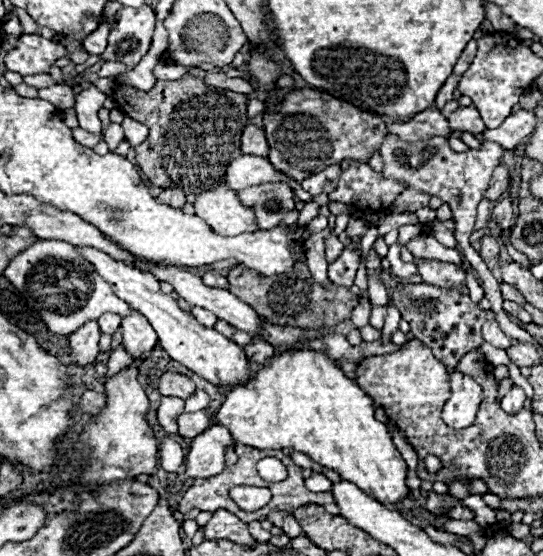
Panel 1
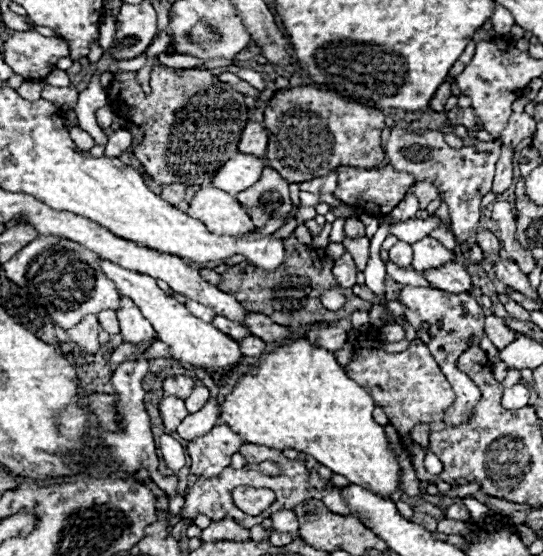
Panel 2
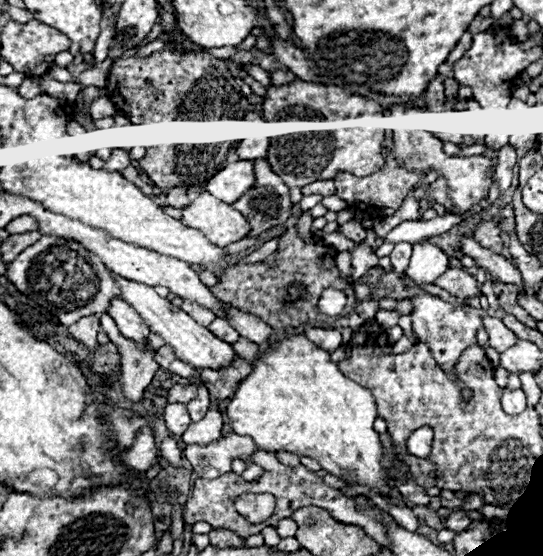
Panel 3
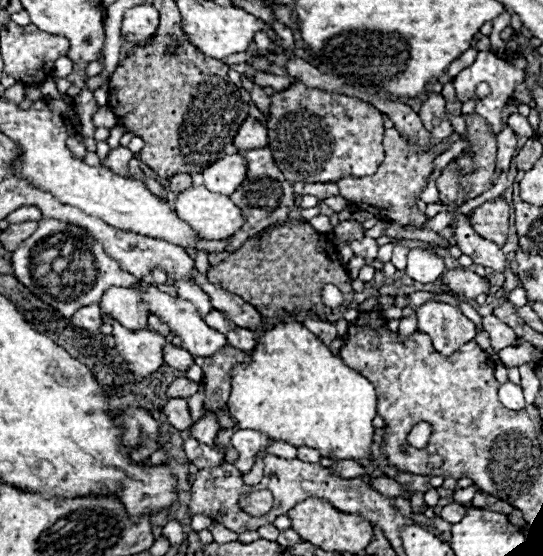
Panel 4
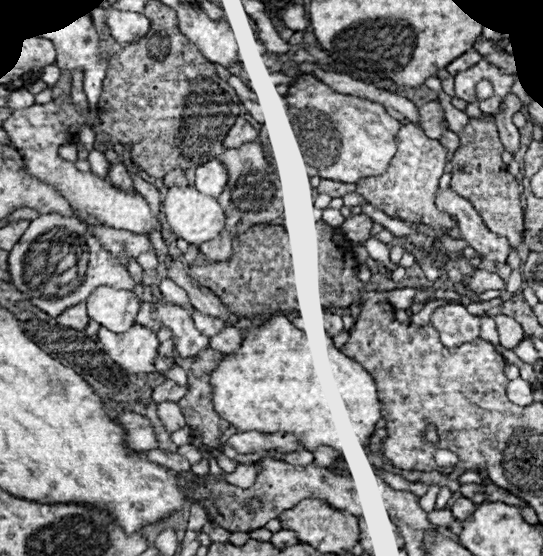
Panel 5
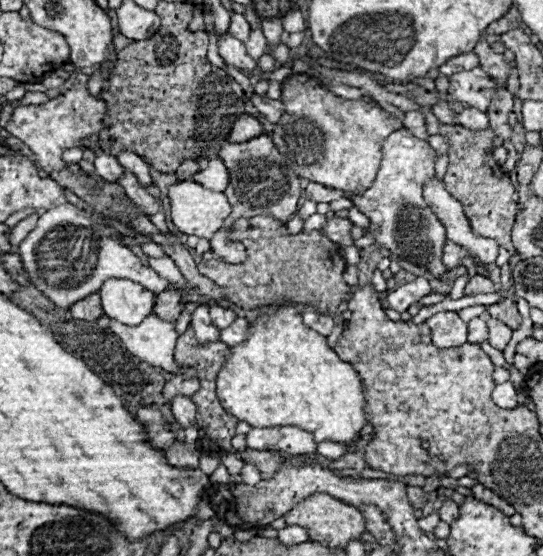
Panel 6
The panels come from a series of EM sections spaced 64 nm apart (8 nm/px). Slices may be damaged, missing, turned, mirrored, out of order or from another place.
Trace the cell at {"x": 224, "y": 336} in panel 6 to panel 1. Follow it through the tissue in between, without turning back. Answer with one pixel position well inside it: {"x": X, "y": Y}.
{"x": 258, "y": 351}

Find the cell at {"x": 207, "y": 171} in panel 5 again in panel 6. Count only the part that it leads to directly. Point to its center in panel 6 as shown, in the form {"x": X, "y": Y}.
{"x": 216, "y": 177}

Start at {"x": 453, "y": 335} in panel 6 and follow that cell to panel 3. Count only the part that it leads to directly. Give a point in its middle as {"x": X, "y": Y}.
{"x": 449, "y": 331}

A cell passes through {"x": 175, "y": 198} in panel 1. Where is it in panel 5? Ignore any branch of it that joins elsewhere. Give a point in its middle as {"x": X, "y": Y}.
{"x": 175, "y": 178}

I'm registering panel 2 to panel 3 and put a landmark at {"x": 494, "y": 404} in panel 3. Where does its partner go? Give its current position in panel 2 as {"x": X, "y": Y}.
{"x": 493, "y": 399}

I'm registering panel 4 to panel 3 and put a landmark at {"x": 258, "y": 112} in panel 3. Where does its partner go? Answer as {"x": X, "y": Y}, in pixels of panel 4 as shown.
{"x": 259, "y": 119}

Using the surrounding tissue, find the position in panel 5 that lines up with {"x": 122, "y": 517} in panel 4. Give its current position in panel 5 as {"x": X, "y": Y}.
{"x": 117, "y": 518}

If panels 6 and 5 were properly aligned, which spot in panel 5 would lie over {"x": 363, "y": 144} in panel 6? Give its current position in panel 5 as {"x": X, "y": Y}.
{"x": 373, "y": 141}

